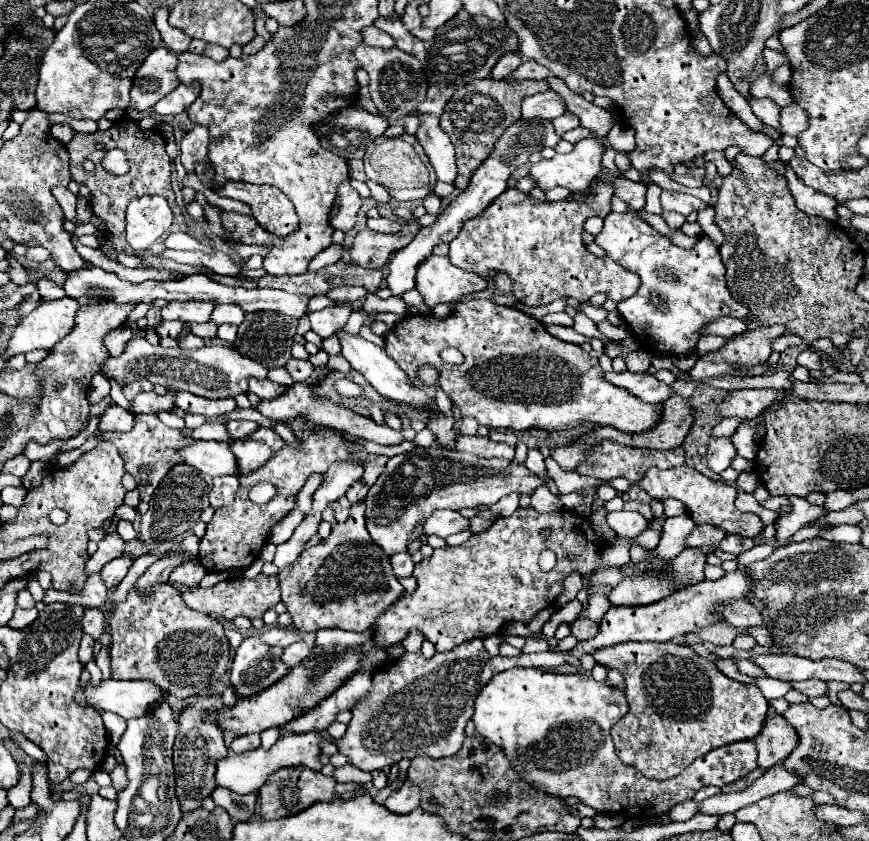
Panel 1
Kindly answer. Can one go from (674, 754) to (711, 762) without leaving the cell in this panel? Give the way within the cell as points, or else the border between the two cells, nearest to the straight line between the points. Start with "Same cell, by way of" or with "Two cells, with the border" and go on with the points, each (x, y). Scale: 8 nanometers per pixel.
Two cells, with the border (639, 771), (652, 779), (671, 779), (679, 775), (696, 759), (706, 755), (706, 753), (736, 741), (745, 741)

